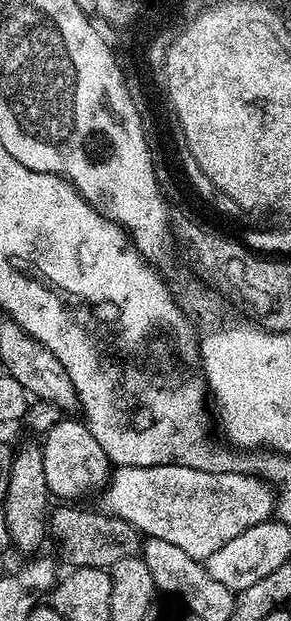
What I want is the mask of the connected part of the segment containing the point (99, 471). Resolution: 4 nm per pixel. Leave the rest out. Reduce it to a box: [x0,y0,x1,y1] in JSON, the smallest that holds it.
[41,419,112,499]

